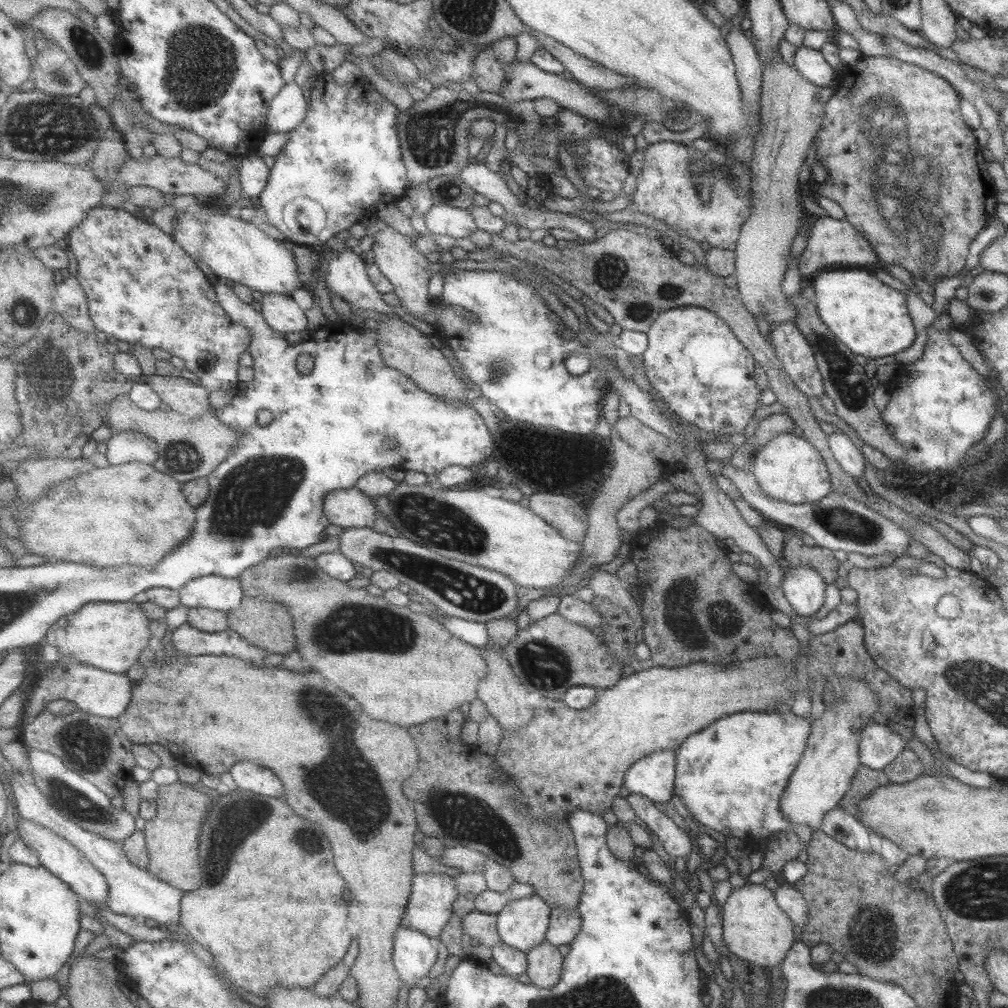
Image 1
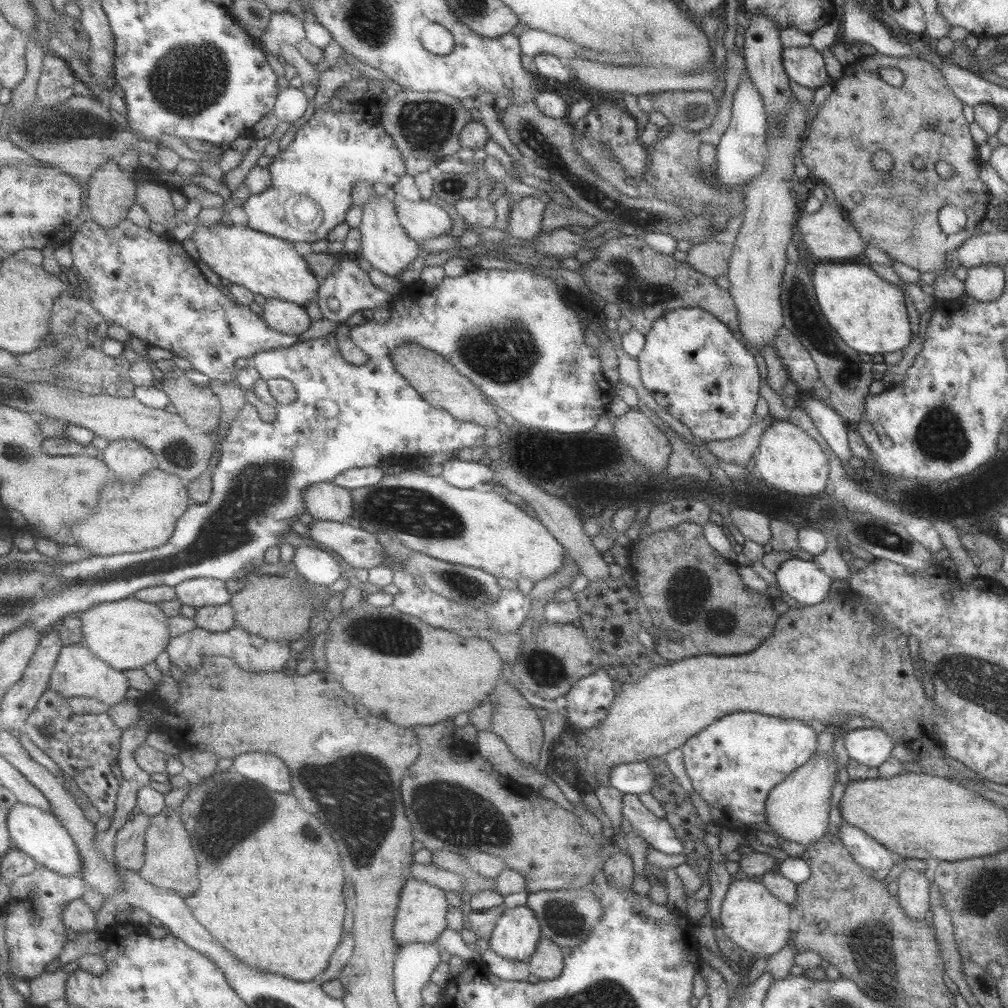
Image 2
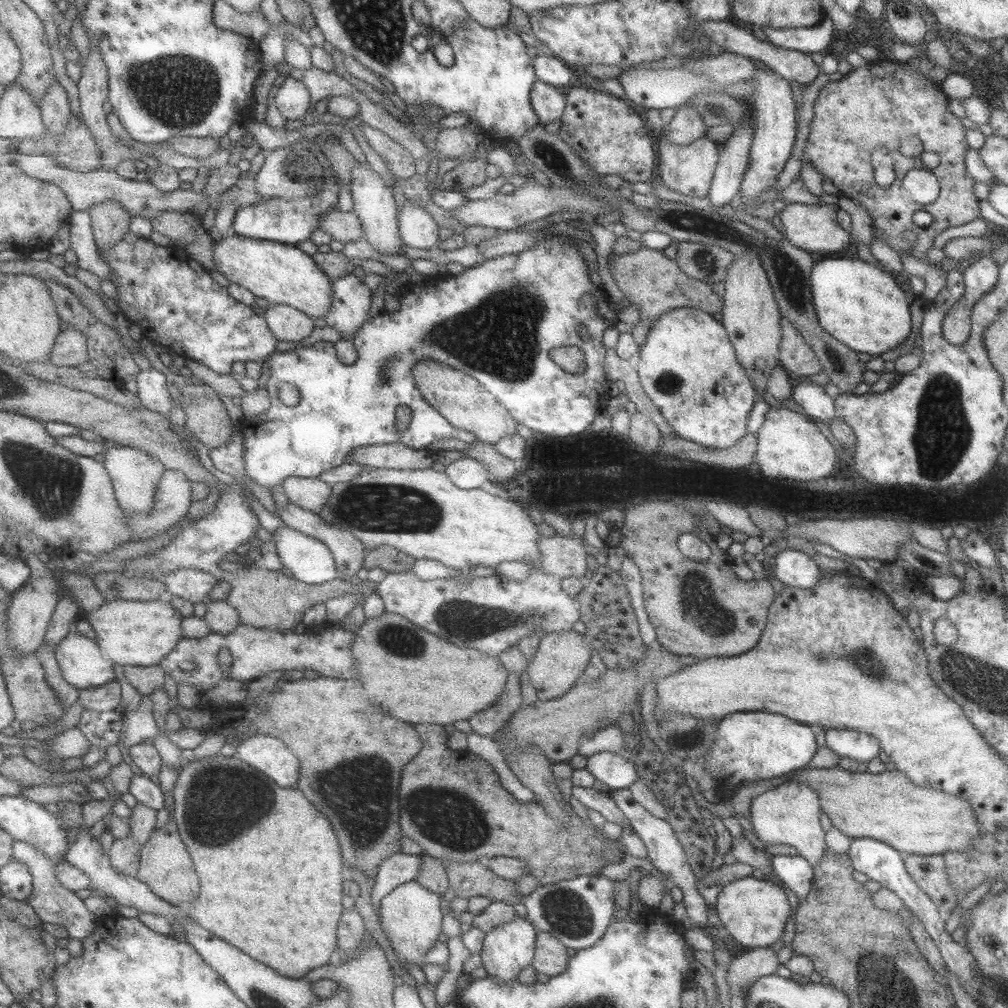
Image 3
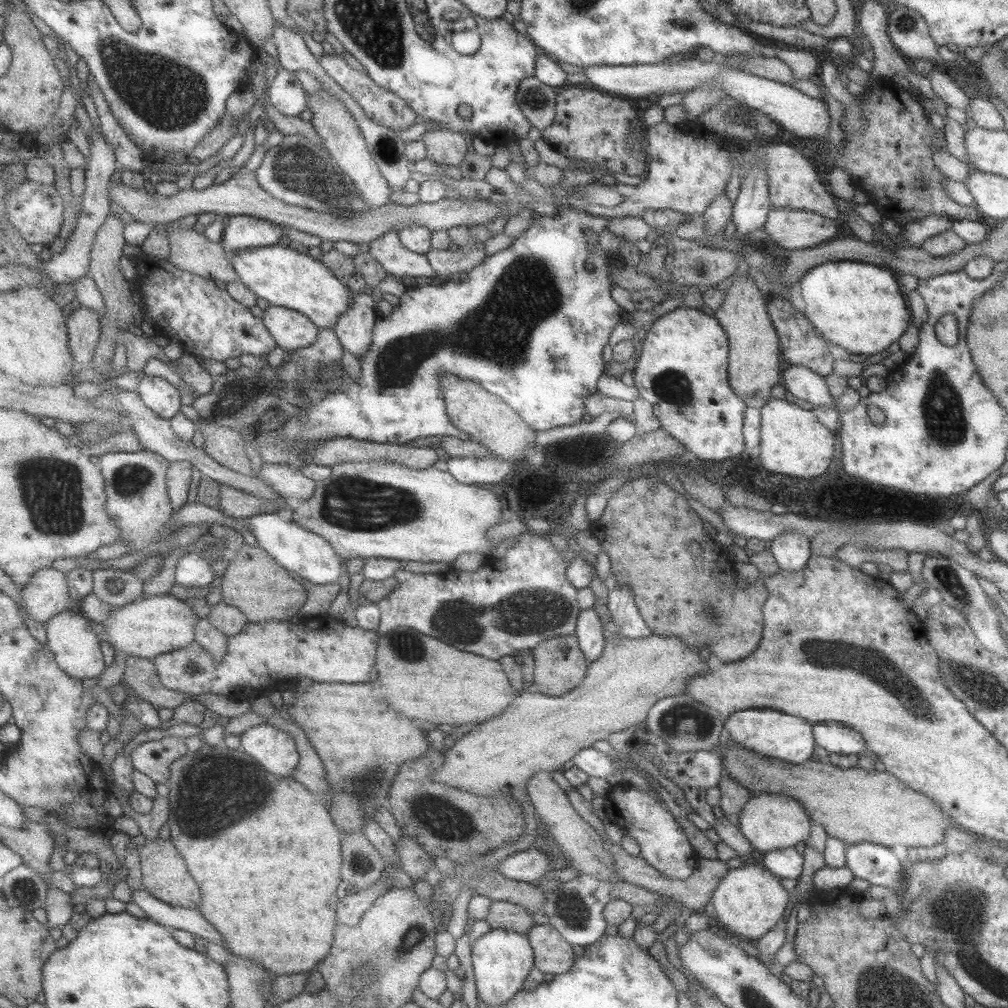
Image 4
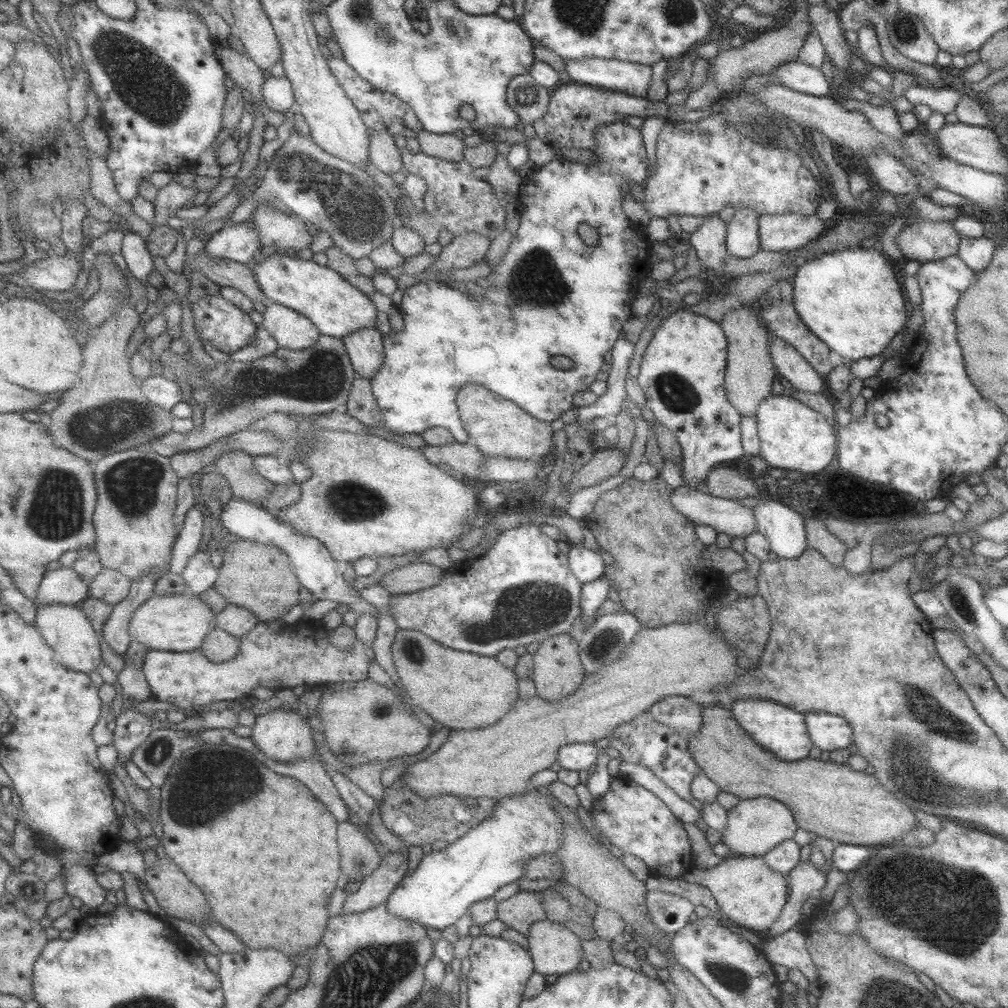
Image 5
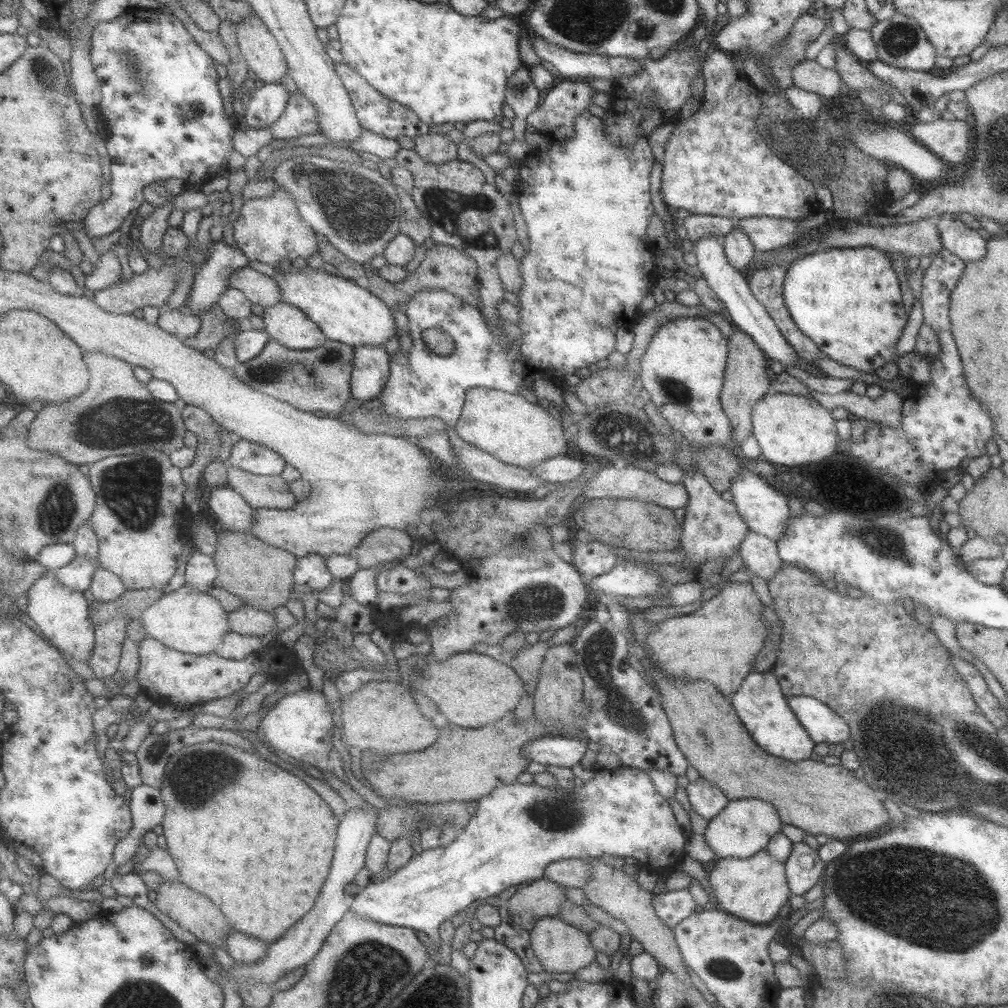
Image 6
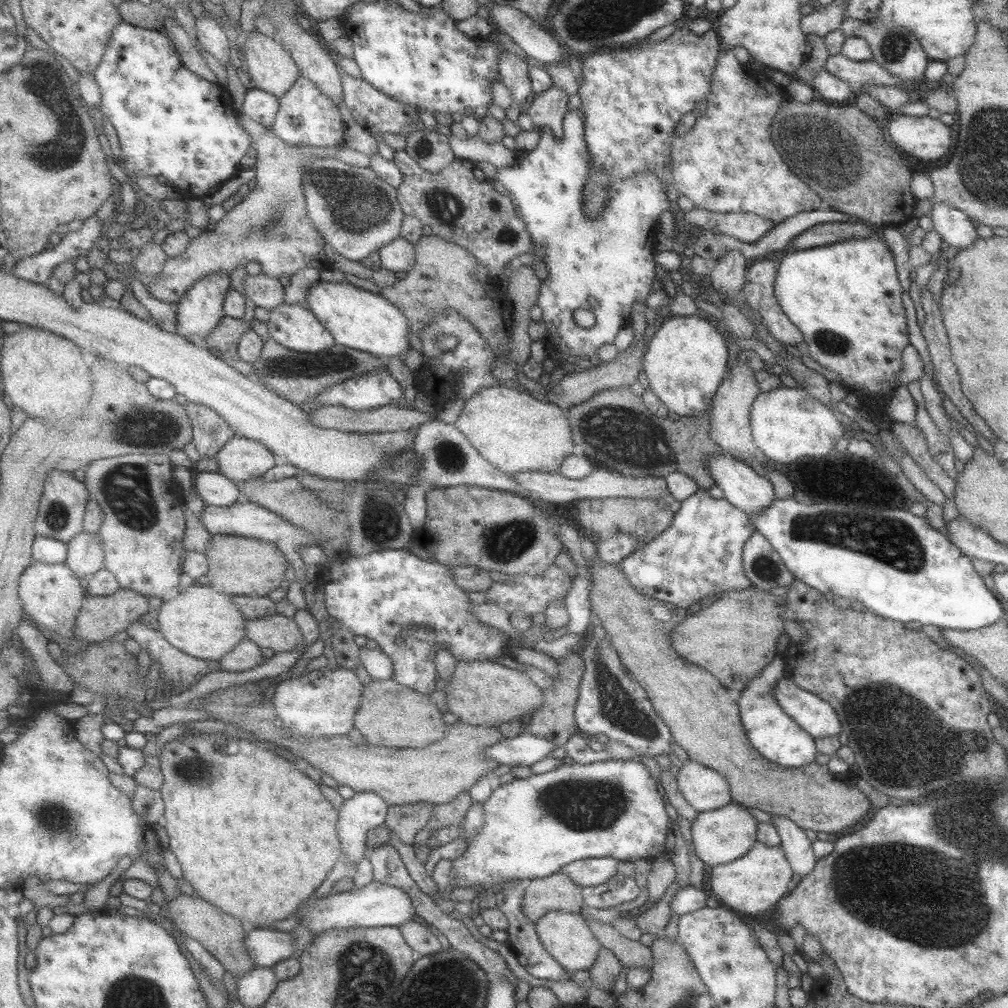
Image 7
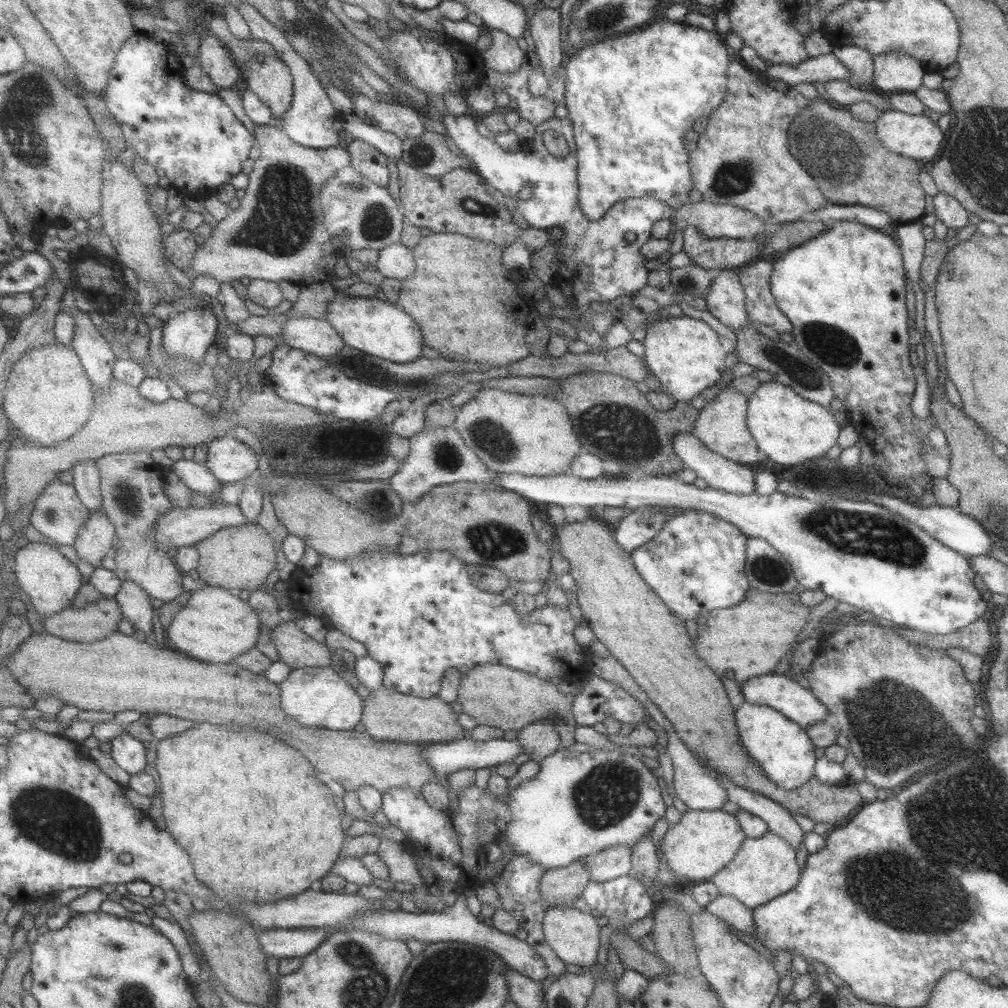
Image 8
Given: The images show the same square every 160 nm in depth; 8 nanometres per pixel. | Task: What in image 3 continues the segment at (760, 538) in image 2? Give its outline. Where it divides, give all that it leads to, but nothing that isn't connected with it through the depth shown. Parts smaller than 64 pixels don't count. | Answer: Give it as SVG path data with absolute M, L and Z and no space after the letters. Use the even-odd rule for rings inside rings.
M706 501L703 503L708 512L713 515L713 518L721 526L732 531L739 531L747 537L760 538L762 536L761 530L751 523L751 519L749 519L749 515L743 507L721 501Z

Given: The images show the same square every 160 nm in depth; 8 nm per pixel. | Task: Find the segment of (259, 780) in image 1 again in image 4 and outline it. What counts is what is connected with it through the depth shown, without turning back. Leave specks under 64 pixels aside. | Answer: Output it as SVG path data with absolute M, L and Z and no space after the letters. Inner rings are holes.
M265 723L241 736L241 748L254 756L267 770L280 777L291 777L300 761L298 744L285 729Z

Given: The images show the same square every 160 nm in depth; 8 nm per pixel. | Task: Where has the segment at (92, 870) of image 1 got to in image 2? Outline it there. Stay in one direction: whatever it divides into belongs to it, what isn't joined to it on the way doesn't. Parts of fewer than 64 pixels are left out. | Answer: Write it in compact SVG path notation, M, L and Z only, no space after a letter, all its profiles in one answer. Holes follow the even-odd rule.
M19 802L9 811L8 827L14 839L14 847L23 850L35 858L40 865L61 873L62 875L79 875L84 873L84 861L80 855L79 846L64 825L53 813L41 810L37 806Z

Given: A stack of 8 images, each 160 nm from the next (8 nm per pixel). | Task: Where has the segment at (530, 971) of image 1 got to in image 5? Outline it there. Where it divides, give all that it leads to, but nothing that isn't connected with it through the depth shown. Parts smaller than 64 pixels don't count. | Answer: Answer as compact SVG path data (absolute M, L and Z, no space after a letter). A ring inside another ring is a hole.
M546 918L532 922L527 938L534 971L543 976L573 972L584 955L579 937Z

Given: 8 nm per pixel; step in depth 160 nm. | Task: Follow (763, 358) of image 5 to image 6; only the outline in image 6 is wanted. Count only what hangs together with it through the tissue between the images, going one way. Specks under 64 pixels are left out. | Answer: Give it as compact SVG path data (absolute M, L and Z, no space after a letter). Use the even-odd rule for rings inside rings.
M733 327L727 348L727 360L724 370L722 387L719 400L722 411L725 413L730 426L730 440L736 449L752 434L751 413L755 403L767 392L769 392L769 377L765 373L769 360L762 350L753 342L748 335Z

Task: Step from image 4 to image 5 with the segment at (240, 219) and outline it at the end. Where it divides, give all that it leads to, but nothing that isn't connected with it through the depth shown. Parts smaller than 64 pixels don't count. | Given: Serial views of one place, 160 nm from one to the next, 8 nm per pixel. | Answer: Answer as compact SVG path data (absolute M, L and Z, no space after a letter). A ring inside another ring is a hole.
M250 220L223 226L207 237L205 247L208 254L215 258L228 258L243 264L251 264L257 250L263 248L260 234Z

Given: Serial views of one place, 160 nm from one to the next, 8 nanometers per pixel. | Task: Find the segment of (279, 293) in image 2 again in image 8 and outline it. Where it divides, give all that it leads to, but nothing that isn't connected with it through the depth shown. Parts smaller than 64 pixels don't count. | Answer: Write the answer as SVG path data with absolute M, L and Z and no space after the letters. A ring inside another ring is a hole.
M338 294L330 304L329 322L346 342L347 346L362 350L391 362L413 362L421 357L424 337L413 318L403 307L379 298L363 298Z

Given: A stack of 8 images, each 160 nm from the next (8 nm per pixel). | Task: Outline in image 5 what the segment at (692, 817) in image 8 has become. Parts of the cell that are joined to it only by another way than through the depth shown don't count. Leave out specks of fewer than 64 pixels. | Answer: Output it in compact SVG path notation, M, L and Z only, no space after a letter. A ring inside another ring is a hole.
M765 796L741 799L726 810L726 827L720 841L728 846L731 855L761 857L779 842L792 839L797 827L791 811L778 801Z

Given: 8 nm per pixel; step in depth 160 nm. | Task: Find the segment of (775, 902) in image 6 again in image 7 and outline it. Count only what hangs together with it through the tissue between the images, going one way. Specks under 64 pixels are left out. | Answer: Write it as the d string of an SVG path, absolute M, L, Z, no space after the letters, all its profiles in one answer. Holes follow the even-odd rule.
M755 841L741 858L711 867L709 894L736 913L745 913L760 919L763 912L774 908L788 892L793 873L780 845L767 846Z

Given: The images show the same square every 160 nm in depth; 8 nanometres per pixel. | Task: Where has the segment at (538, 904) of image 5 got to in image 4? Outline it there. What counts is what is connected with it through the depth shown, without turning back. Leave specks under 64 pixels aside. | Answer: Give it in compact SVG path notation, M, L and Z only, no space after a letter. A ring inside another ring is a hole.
M506 900L492 901L484 919L492 929L501 928L517 933L525 933L534 924L526 908Z

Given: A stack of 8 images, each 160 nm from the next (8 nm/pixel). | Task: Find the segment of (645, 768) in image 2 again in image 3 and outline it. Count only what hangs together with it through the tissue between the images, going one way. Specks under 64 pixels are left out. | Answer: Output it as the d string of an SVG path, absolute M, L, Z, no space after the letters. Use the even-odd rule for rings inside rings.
M597 751L586 757L584 766L591 776L602 782L609 789L617 790L627 788L636 778L633 761L609 751Z

